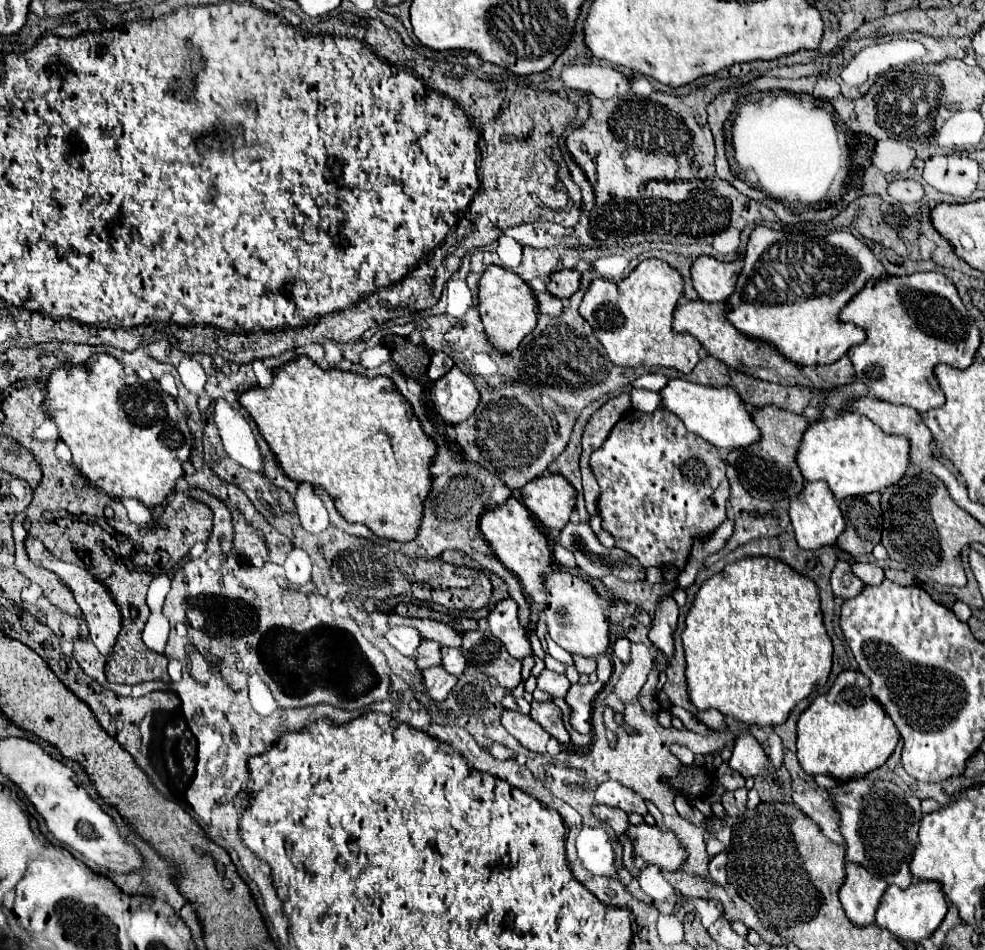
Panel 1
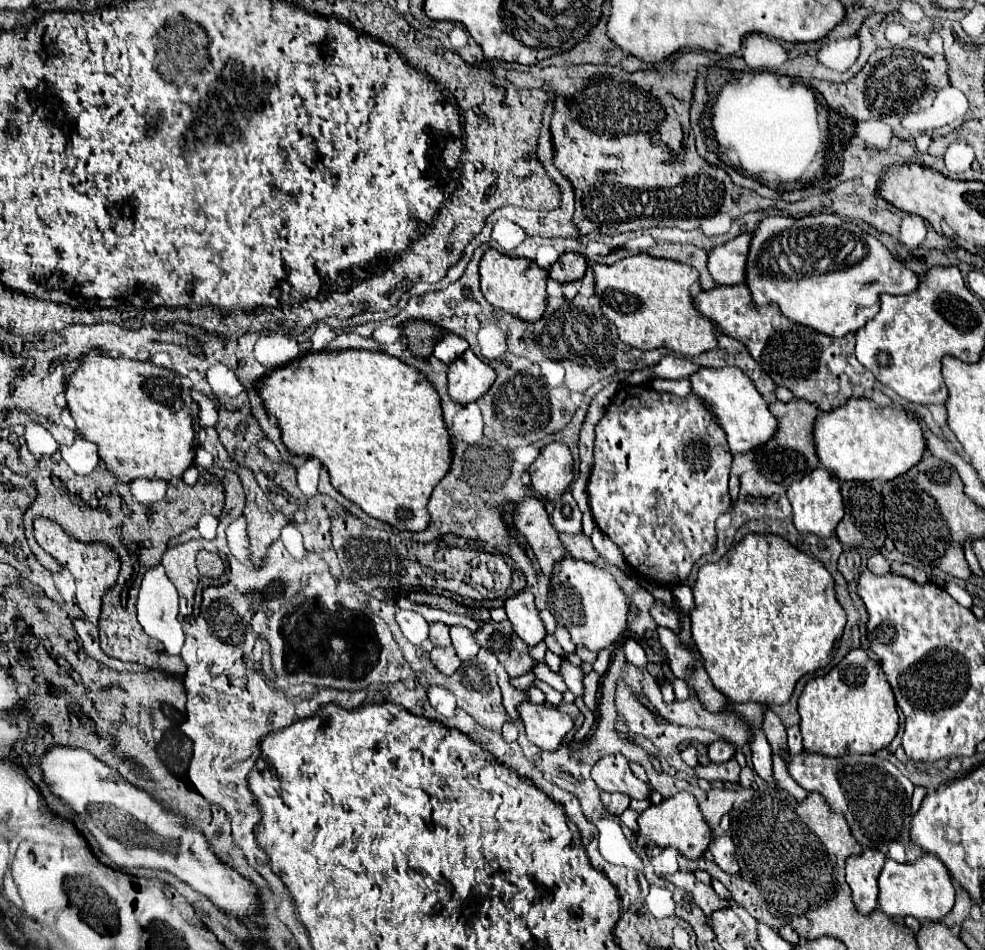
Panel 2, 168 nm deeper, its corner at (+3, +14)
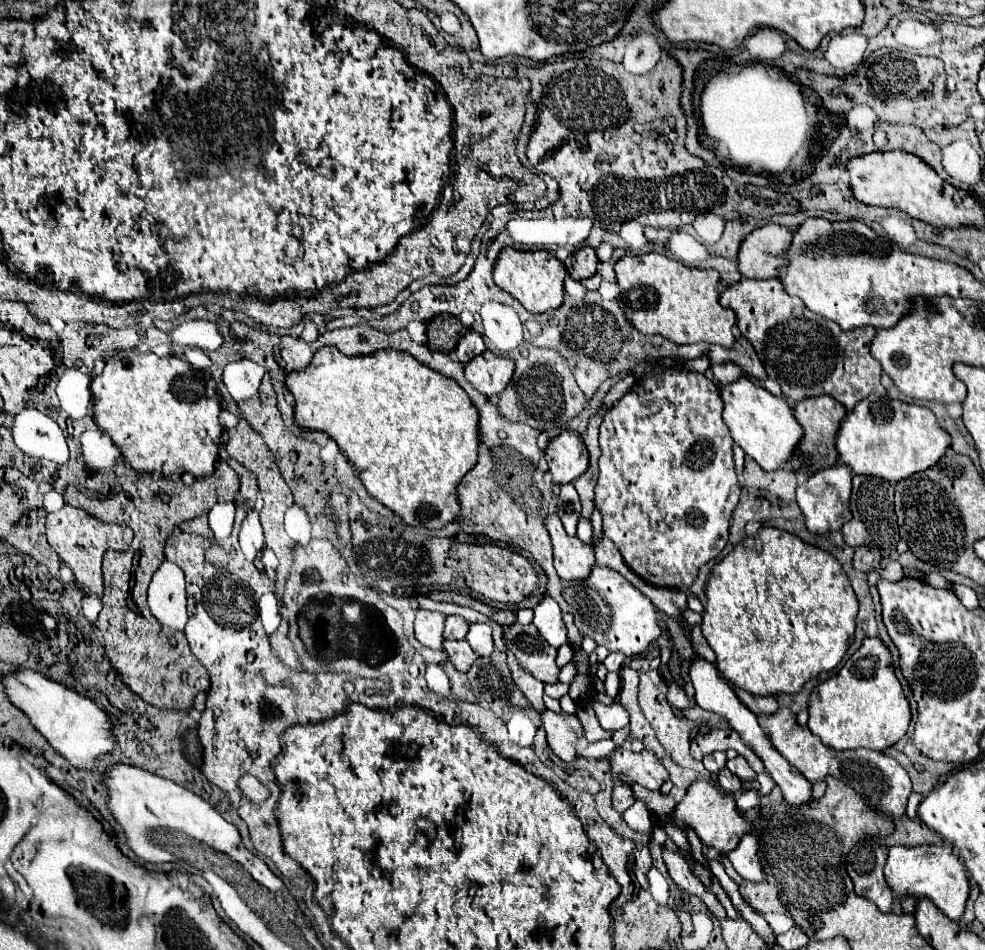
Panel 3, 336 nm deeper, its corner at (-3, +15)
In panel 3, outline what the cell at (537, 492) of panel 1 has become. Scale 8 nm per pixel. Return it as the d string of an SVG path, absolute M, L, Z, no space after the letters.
M569 429L551 439L545 449L545 459L549 465L549 473L553 483L571 483L575 481L589 465L589 453L579 437L579 433L571 433Z

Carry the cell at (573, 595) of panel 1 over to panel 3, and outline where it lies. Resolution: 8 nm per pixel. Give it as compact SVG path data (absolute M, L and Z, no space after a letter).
M595 565L587 579L567 583L565 601L573 611L575 625L585 637L595 639L597 645L605 645L609 651L621 651L627 659L643 655L663 631L657 621L655 605L621 573L601 565Z

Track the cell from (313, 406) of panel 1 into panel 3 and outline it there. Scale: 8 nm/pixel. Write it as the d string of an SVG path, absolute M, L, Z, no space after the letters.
M321 347L313 361L309 363L307 369L303 371L293 371L287 377L287 389L295 397L295 423L303 429L319 429L325 431L329 437L337 441L341 451L349 457L349 461L355 465L357 475L361 477L363 485L367 491L381 501L385 507L389 507L393 513L397 513L407 525L413 527L427 527L427 529L441 529L447 523L455 521L459 517L459 497L457 497L457 485L465 477L467 471L475 467L477 461L477 451L479 451L479 411L471 403L469 395L457 385L457 381L441 375L439 371L433 371L425 367L421 361L411 357L409 353L403 351L377 351L373 355L357 355L357 357L347 357L335 347Z

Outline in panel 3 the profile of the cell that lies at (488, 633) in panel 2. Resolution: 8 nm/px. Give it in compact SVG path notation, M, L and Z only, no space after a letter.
M515 623L505 627L505 643L507 649L515 653L517 661L539 681L543 683L557 683L559 681L559 667L555 665L557 649L547 645L535 625L521 625Z

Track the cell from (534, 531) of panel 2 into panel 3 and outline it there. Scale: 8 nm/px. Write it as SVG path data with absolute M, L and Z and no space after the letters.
M557 515L547 517L547 529L555 551L555 569L563 581L587 579L593 565L595 553L591 545L581 543L577 537L569 537Z

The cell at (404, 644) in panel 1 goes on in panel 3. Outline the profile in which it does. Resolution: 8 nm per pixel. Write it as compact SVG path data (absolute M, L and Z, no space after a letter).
M417 611L415 619L415 637L419 643L431 649L443 649L443 629L445 629L445 615L435 611Z

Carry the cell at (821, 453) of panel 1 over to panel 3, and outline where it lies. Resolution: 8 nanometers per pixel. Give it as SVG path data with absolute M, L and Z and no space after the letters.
M869 395L863 401L859 401L857 407L847 413L837 433L837 451L839 451L841 463L849 465L855 475L873 475L873 477L887 479L891 483L897 483L919 471L929 469L945 455L949 445L951 445L951 435L937 423L931 409L923 405L903 403L899 399L881 397L881 395Z

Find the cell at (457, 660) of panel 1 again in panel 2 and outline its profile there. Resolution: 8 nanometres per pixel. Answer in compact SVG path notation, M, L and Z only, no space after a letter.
M451 626L451 640L457 656L461 660L473 660L479 652L479 646L473 638L473 632L463 628L463 626Z

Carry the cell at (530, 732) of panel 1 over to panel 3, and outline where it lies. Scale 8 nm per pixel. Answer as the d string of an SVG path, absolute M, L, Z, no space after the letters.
M543 711L541 713L543 727L547 733L547 743L551 751L565 763L571 763L577 759L577 743L583 737L583 727L577 715L567 715L567 713L553 713L553 711Z

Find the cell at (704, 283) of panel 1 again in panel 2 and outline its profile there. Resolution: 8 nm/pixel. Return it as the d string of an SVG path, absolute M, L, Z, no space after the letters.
M741 234L727 244L715 246L707 258L707 270L715 284L743 284L745 260L749 252L751 234Z

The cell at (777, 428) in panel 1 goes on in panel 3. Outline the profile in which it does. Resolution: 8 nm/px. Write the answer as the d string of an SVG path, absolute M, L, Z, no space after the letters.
M827 395L799 401L795 405L795 417L801 423L805 435L803 435L803 439L801 439L795 455L789 459L789 463L785 467L791 469L791 471L795 471L795 473L813 475L813 473L817 473L821 469L827 469L831 465L837 465L835 433L839 431L839 421L843 421L845 415L847 415L847 411L843 409L843 405L839 405L833 397L827 397Z

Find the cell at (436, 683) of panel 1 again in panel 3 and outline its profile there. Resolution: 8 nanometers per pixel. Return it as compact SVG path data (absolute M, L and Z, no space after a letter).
M455 639L445 641L445 651L447 651L449 661L453 663L453 667L455 667L457 671L461 671L461 673L467 673L469 667L471 667L471 665L475 663L475 659L477 659L475 651L471 649L471 645L469 645L465 639L461 639L461 641L455 641Z

